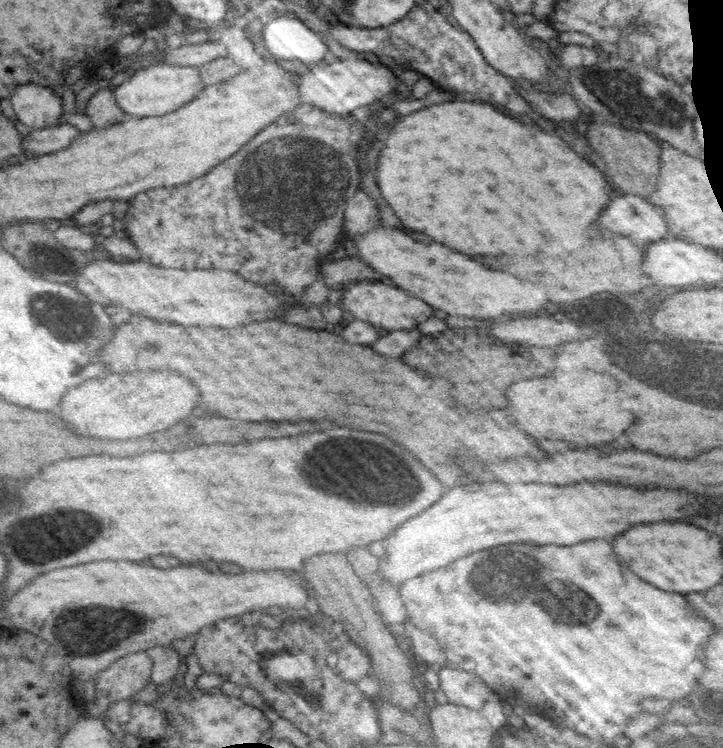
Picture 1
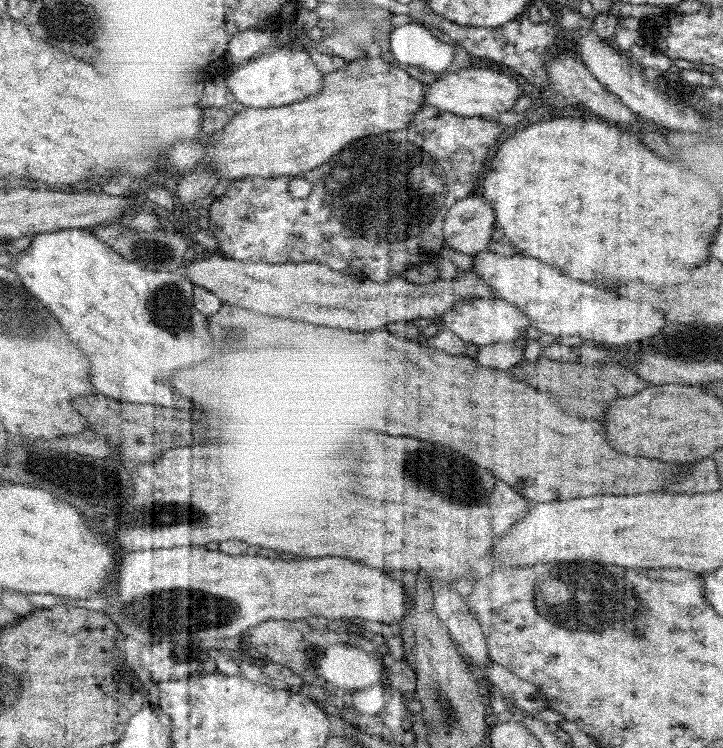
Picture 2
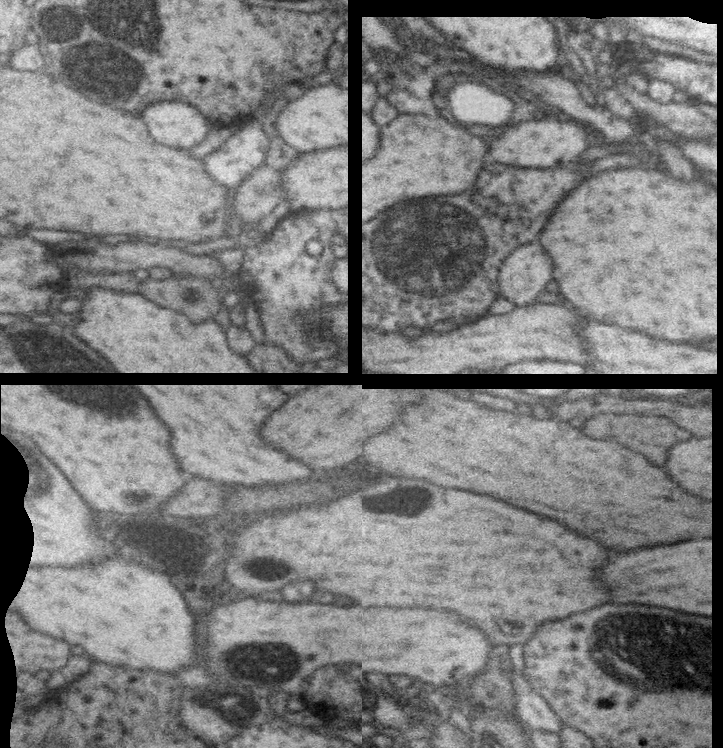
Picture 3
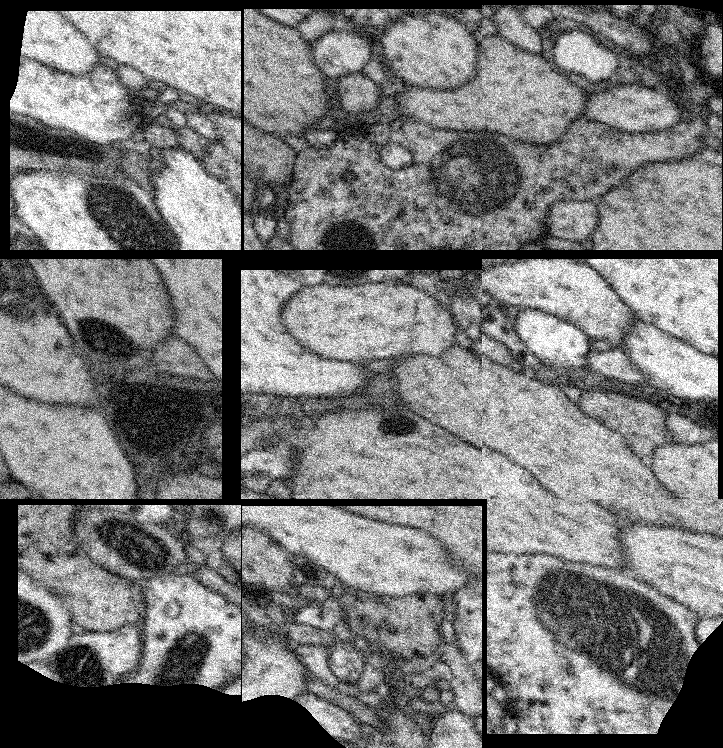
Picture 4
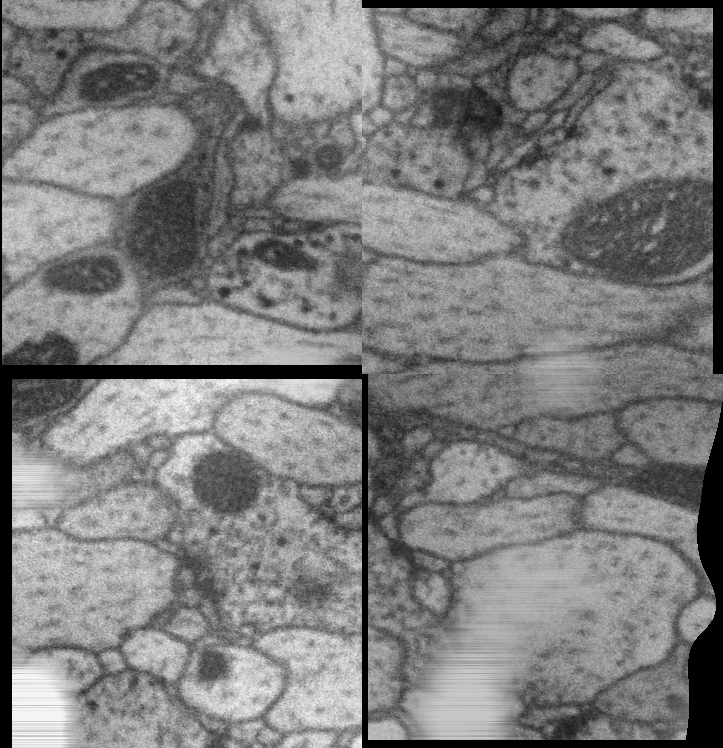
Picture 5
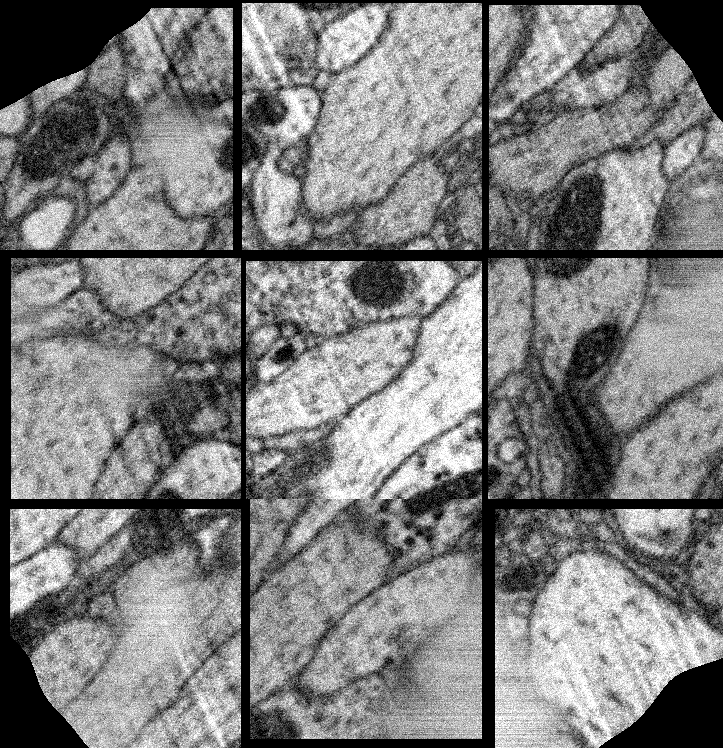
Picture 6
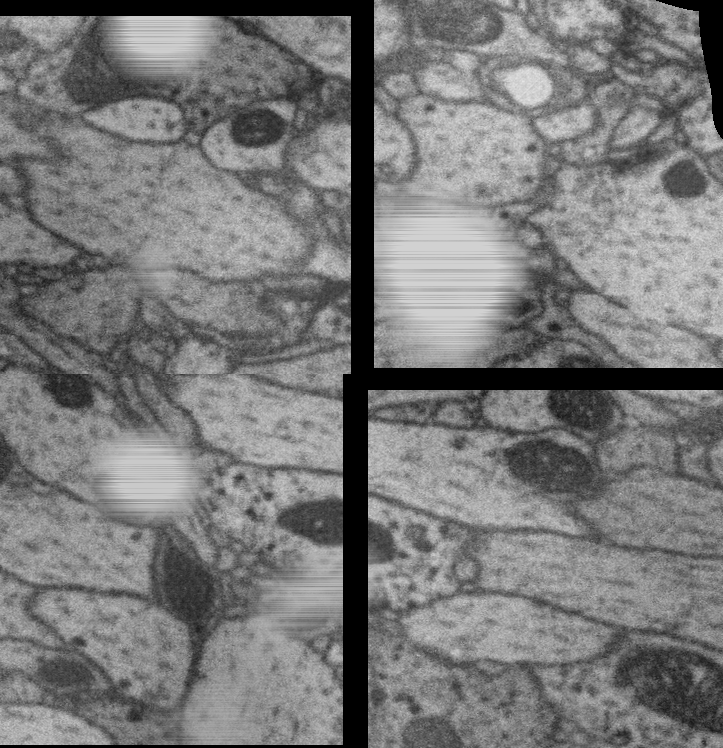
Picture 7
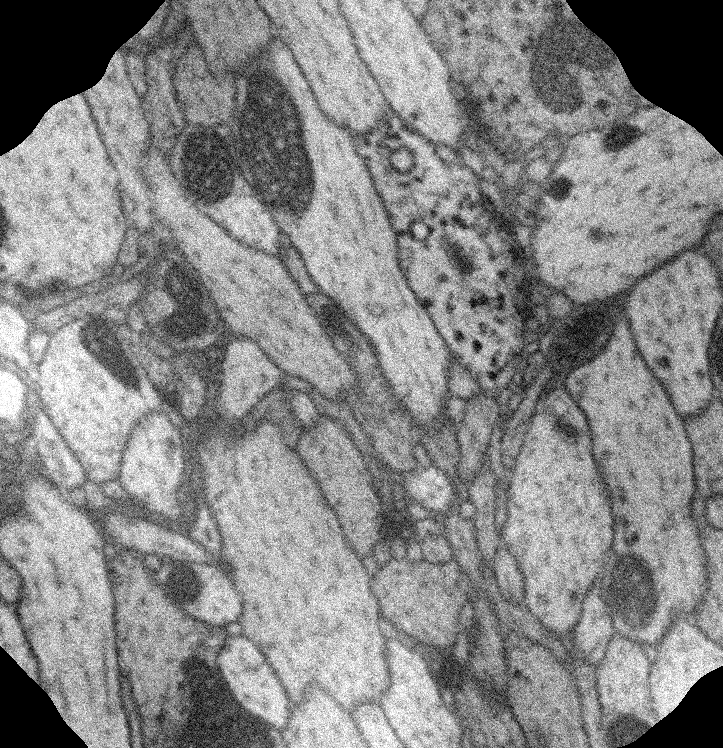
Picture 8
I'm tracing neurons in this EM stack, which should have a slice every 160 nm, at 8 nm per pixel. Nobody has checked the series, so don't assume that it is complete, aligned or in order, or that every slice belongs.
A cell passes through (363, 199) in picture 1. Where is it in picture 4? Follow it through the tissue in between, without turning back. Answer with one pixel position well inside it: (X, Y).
(573, 221)

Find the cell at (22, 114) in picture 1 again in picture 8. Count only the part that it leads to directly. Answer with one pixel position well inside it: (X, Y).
(252, 681)

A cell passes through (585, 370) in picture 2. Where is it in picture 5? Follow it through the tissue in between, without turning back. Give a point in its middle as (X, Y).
(593, 438)

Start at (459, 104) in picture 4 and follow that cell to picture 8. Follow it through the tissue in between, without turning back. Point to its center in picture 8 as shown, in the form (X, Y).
(95, 386)

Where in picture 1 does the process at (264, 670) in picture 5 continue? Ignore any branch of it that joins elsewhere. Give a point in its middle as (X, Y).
(153, 91)

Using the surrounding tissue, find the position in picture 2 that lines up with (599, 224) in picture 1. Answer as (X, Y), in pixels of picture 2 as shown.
(685, 248)

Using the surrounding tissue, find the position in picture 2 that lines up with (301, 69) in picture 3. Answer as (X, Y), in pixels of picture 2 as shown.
(274, 31)

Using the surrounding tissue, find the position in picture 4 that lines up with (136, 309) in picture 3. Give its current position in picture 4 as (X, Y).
(185, 162)

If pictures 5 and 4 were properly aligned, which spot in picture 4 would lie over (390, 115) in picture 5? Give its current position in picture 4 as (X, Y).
(350, 656)

